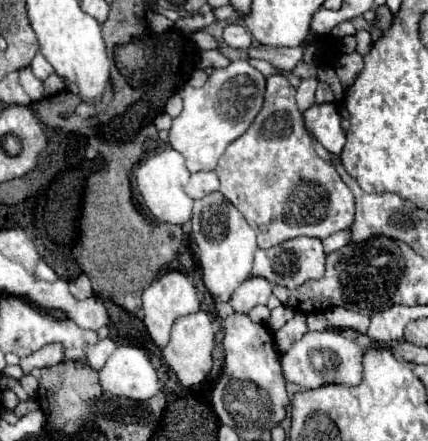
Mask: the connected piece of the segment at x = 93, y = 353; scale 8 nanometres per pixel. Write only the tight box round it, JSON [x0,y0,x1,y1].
[87,339,115,369]

